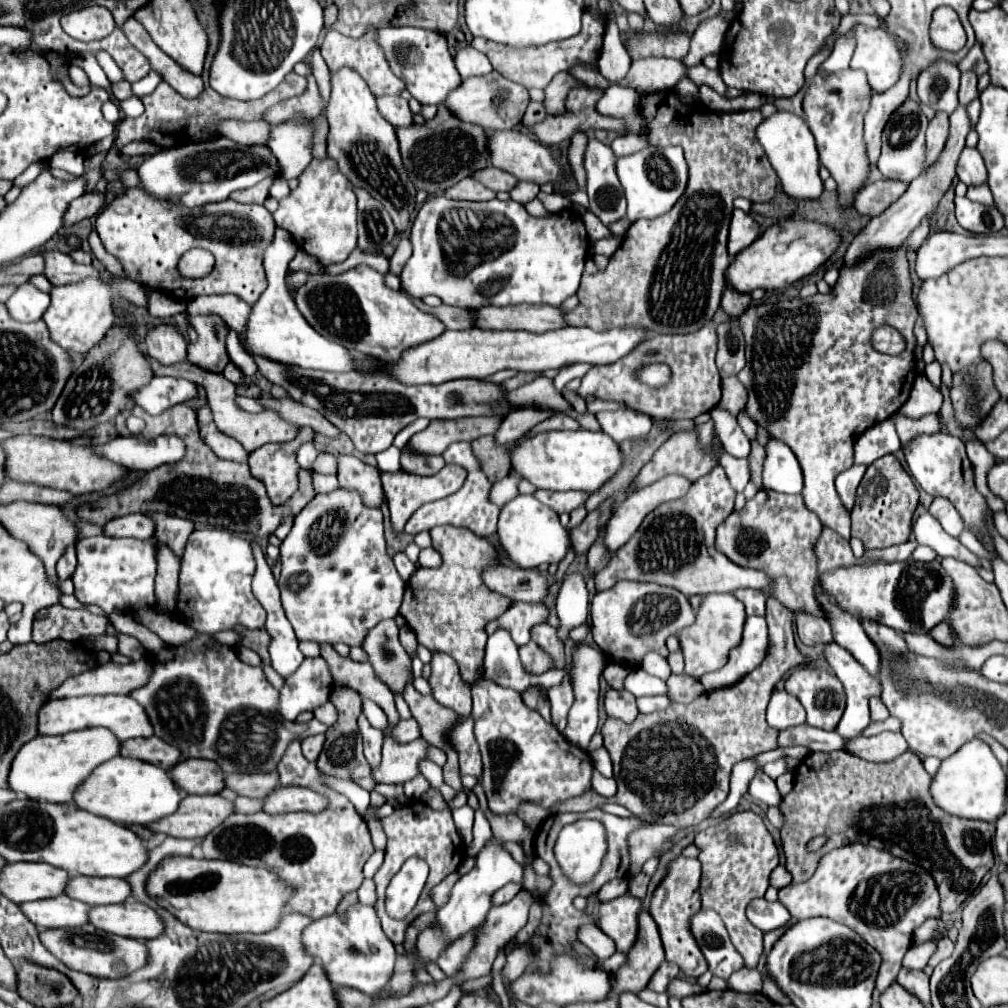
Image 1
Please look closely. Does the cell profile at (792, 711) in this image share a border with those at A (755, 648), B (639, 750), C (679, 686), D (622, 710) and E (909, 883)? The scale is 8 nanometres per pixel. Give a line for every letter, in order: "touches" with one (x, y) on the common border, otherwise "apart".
A: apart
B: touches (766, 713)
C: apart
D: apart
E: apart

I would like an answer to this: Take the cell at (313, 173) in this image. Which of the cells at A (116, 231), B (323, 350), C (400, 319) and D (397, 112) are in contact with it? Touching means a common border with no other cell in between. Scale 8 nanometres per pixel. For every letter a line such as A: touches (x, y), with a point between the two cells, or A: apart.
A: touches (274, 220)
B: touches (290, 234)
C: touches (312, 255)
D: apart

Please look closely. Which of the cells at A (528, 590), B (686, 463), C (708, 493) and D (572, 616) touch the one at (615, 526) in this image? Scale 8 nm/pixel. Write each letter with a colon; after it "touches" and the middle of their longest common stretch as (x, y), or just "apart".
A: apart
B: touches (661, 478)
C: touches (648, 514)
D: apart

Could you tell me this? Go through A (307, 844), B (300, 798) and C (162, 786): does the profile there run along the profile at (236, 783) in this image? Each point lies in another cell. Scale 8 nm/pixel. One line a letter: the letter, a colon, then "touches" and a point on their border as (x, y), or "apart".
A: touches (278, 777)
B: touches (271, 791)
C: apart

